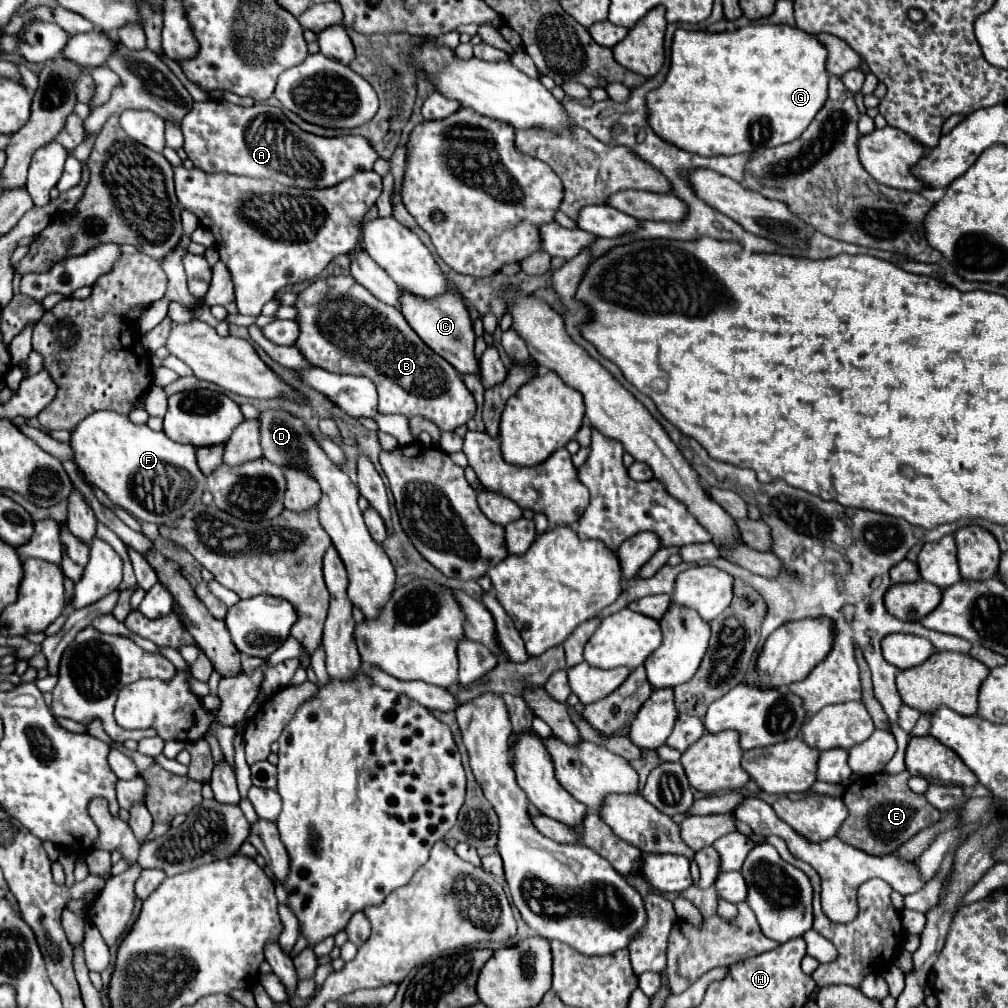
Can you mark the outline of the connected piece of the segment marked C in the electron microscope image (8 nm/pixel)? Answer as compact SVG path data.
M447 292L437 300L421 300L411 294L401 296L401 312L409 326L419 334L419 338L441 358L445 358L459 374L479 374L479 360L475 356L475 334L473 324L465 306L465 298L457 292Z

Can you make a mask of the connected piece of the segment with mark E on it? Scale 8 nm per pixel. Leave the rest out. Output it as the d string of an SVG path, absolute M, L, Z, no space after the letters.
M907 770L899 774L881 772L873 776L861 776L853 784L849 784L843 794L843 802L849 810L849 816L841 824L837 838L851 846L863 848L865 852L885 854L897 850L917 832L937 824L941 820L941 812L933 808L925 796L911 792L911 788L907 786L909 778L911 774Z

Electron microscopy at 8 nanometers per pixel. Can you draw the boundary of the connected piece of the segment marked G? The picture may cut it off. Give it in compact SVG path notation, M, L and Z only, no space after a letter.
M749 24L737 30L725 30L725 32L687 32L677 30L673 38L673 58L671 58L671 70L657 90L653 90L647 96L649 104L649 124L651 128L663 136L663 140L685 148L687 152L701 154L701 156L715 156L715 154L741 154L741 152L761 152L761 148L773 148L785 142L795 140L801 136L801 132L809 126L809 122L815 118L815 114L821 110L821 106L827 102L829 92L829 72L827 72L827 48L821 44L821 40L815 34L809 34L797 26L785 26L785 24Z

